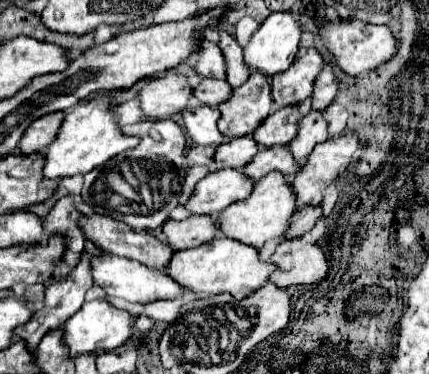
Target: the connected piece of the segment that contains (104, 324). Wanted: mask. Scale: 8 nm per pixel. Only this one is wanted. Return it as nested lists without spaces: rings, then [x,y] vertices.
[[[98,297],[90,303],[84,303],[78,313],[68,319],[62,329],[64,329],[64,341],[70,345],[70,355],[82,355],[82,353],[100,353],[104,351],[114,351],[116,347],[132,341],[134,337],[134,325],[136,325],[136,315],[130,313],[128,309],[112,305],[106,297]]]

